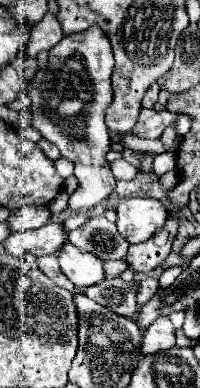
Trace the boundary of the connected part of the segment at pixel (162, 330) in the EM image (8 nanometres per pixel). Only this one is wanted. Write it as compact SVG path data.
M161 318L161 320L155 320L155 324L151 324L145 330L143 342L141 342L141 352L151 354L151 352L161 352L161 350L173 348L173 346L175 346L175 328L169 318Z

